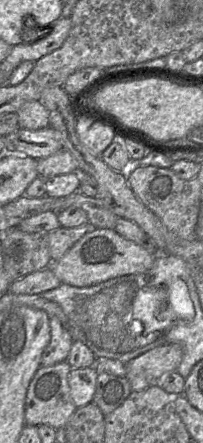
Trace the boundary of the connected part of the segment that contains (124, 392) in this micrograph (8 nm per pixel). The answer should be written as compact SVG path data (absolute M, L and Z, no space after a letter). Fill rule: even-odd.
M101 372L97 374L92 403L99 407L104 416L109 415L122 405L131 392L128 378Z

